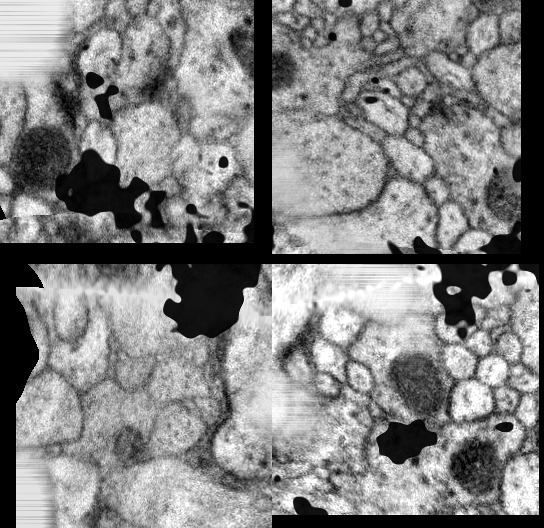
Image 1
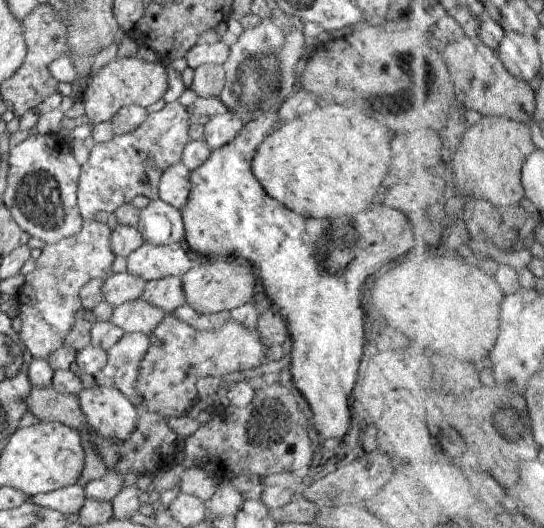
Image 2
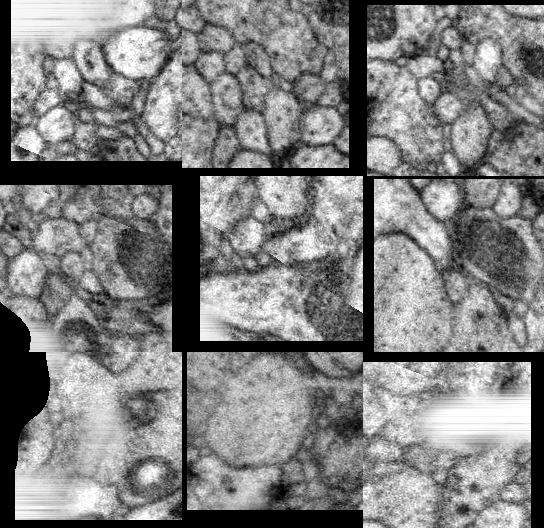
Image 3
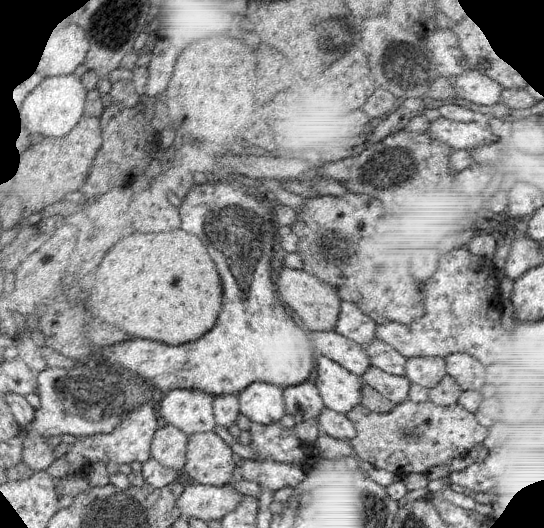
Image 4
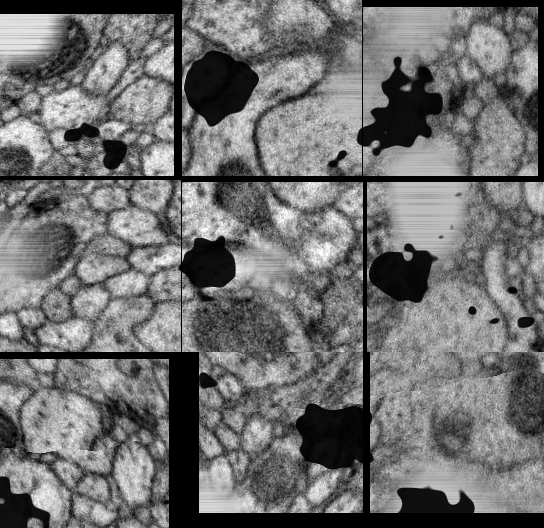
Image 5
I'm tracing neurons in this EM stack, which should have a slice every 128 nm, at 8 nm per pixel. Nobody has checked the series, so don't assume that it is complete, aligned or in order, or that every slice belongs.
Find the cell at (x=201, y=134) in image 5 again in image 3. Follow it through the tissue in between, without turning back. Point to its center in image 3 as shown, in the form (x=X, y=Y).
(x=329, y=303)

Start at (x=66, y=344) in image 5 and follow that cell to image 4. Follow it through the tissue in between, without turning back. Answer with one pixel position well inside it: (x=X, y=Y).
(x=469, y=373)

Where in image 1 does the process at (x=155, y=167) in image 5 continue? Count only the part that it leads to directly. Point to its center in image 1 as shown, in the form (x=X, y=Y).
(x=452, y=222)

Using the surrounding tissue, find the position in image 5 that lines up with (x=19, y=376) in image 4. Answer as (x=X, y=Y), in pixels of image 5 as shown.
(x=350, y=8)

